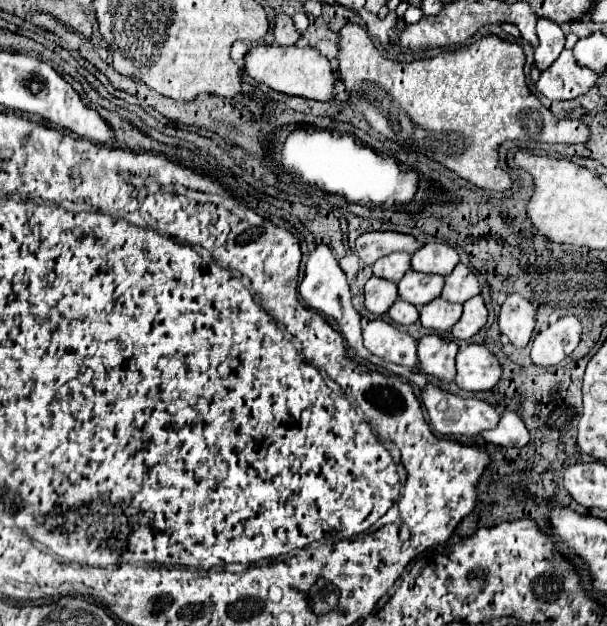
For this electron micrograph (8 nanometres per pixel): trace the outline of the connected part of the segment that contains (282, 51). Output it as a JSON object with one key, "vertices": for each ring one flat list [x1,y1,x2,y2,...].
{"vertices":[[254,46,246,54,246,74,250,74,256,82,266,84,268,88,288,94,288,96,302,96,308,100,330,102,334,98,334,82,336,76,332,74,332,66,326,56,322,56,312,46]]}

